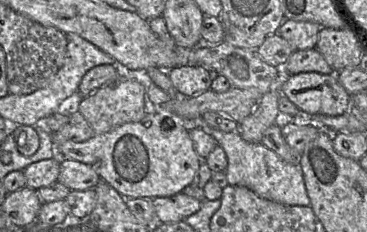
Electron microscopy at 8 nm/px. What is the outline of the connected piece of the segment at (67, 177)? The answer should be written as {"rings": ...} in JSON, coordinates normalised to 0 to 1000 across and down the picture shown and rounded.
{"rings":[[[166,685],[158,784],[193,823],[253,815],[272,780],[264,741],[243,711],[207,690]]]}

